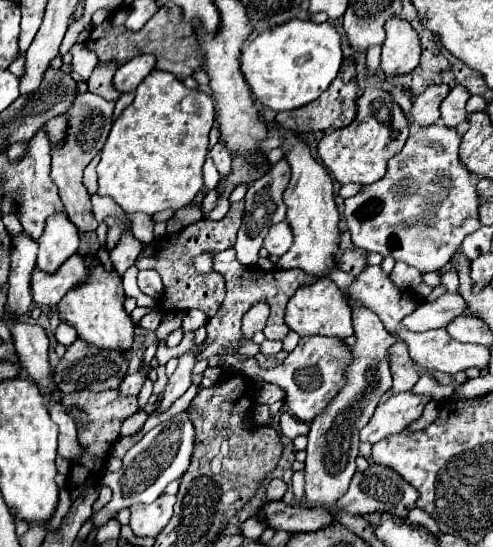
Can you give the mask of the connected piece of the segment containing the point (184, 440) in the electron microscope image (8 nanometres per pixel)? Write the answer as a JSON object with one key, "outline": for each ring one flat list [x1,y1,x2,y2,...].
{"outline":[[182,411,176,417,172,417,170,421,154,427,152,431,148,431,122,459,122,469,116,473,106,471,102,477,102,485,112,487,112,501,108,505,104,505,104,509,100,509,98,513,92,515,92,525,94,527,102,527,114,513,118,513,124,507,132,507,134,503,152,503,156,501,166,485,178,477,182,477,188,469,190,463,190,455,194,449,194,427,188,419,188,413]]}

